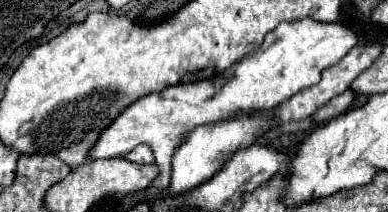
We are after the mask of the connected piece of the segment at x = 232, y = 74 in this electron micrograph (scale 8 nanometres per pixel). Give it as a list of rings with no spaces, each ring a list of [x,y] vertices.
[[[313,19],[279,23],[277,29],[265,37],[261,49],[243,61],[237,61],[231,65],[231,69],[217,75],[215,79],[167,87],[159,93],[149,93],[125,107],[119,117],[99,133],[95,145],[89,149],[89,161],[125,157],[137,145],[147,143],[155,153],[160,170],[159,176],[150,186],[151,193],[165,189],[169,185],[171,155],[189,131],[193,131],[197,125],[233,117],[235,113],[275,109],[301,89],[315,85],[321,79],[323,69],[329,69],[341,61],[341,57],[345,57],[355,43],[355,31],[343,23],[321,23]]]

